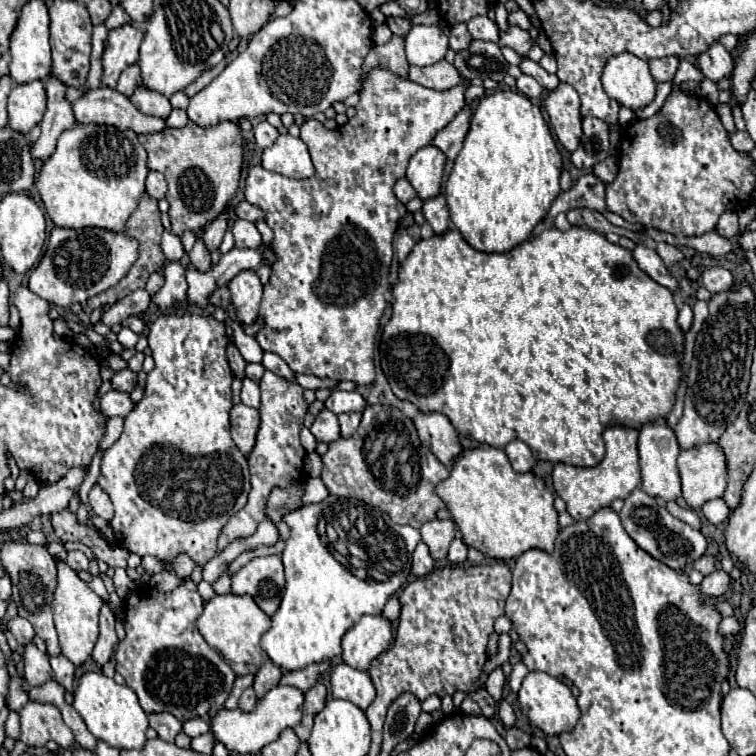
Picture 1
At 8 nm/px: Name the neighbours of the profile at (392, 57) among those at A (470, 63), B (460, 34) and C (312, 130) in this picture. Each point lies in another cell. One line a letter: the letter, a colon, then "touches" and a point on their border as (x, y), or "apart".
A: apart
B: apart
C: touches (385, 68)

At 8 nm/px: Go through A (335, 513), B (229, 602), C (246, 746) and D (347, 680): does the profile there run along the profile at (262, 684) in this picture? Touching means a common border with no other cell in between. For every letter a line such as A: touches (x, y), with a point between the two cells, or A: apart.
A: touches (276, 663)
B: touches (260, 666)
C: touches (269, 690)
D: apart

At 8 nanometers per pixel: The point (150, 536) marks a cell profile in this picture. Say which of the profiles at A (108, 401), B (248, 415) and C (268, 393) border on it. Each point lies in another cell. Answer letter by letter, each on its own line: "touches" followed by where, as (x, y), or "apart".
A: touches (129, 411)
B: touches (231, 435)
C: touches (241, 507)

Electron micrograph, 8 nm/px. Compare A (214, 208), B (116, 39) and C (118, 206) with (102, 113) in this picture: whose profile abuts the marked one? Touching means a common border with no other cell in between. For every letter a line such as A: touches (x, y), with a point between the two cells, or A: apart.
A: touches (152, 132)
B: touches (108, 87)
C: touches (110, 125)

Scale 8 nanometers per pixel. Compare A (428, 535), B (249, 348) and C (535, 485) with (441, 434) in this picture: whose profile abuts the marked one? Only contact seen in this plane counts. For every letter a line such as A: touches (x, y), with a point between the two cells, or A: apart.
A: apart
B: apart
C: touches (456, 458)

